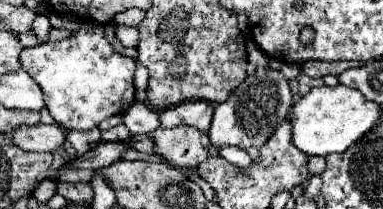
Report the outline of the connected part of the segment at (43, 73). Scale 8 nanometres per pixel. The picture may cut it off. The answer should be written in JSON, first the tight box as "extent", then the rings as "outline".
{"extent":[19,24,135,130],"outline":[[[81,24],[81,28],[67,40],[23,48],[19,62],[39,84],[53,120],[67,130],[91,130],[113,114],[125,114],[135,102],[135,60],[119,54],[105,38],[103,26],[99,24]]]}

